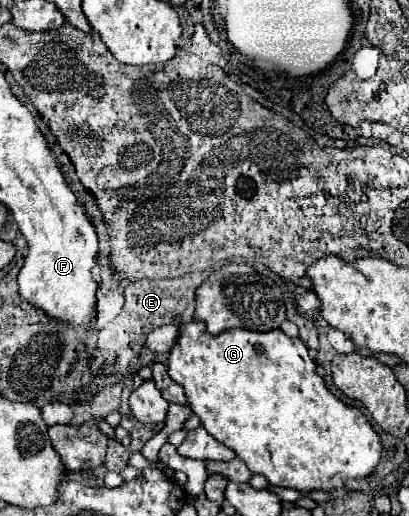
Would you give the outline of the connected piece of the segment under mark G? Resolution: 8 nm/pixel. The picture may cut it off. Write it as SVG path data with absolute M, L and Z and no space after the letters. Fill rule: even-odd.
M196 317L178 327L178 339L168 357L168 375L184 387L188 405L200 417L202 427L216 441L230 447L254 475L264 475L276 487L332 491L342 489L346 479L368 477L378 465L380 437L358 409L344 405L326 389L300 339L292 339L280 329L268 333L228 329L220 335L210 335L204 321Z

